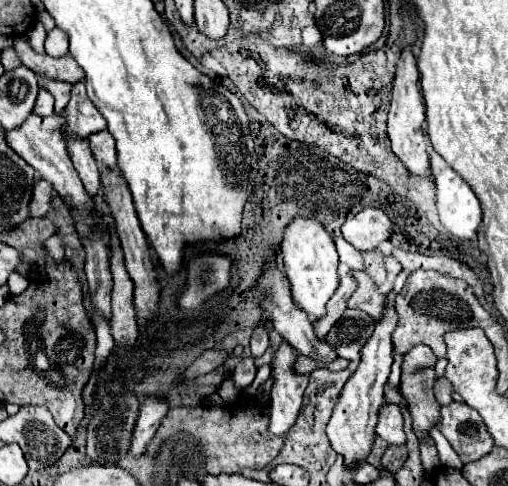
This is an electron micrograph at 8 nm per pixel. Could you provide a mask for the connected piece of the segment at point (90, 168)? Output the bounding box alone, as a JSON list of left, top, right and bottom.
[68,139,100,197]

